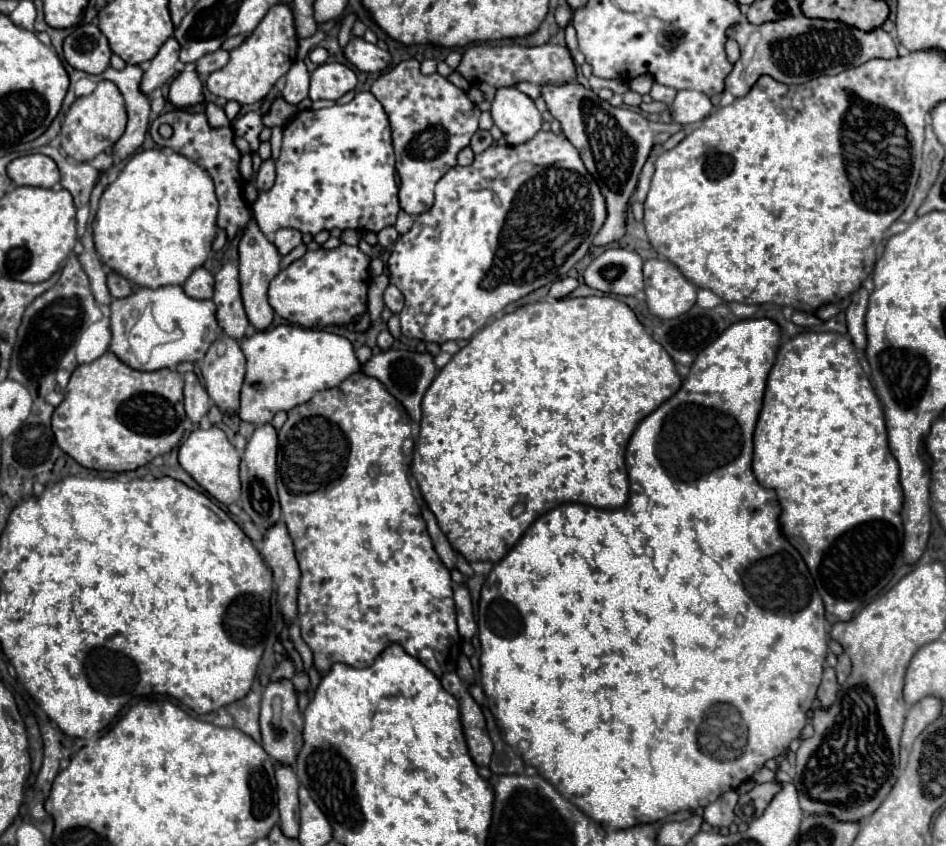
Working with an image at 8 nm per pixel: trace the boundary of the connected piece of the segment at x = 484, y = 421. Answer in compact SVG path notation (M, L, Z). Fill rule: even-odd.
M601 295L601 297L563 297L551 301L537 301L531 305L523 305L513 313L505 313L495 319L479 333L471 337L471 341L459 349L451 361L437 373L431 387L427 389L421 409L421 433L419 433L413 453L411 471L419 483L421 495L427 501L429 509L435 513L439 527L443 533L447 531L447 539L455 551L459 551L467 561L493 561L497 563L525 533L529 523L547 509L559 503L583 503L599 509L619 509L625 505L629 497L629 479L625 467L625 447L635 431L635 427L665 403L677 389L681 387L681 377L675 371L675 361L665 353L663 345L653 341L653 337L639 323L635 313L623 301Z

